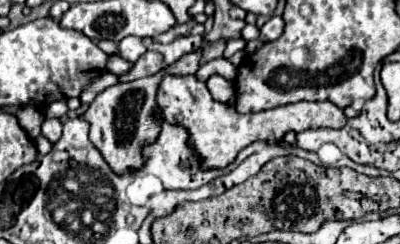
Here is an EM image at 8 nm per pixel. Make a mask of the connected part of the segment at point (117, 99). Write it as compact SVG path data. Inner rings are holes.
M202 48L194 50L194 54L184 54L178 62L168 64L154 76L110 86L104 92L100 92L88 106L88 110L80 116L82 120L90 122L90 142L96 146L102 158L106 158L106 164L112 168L114 174L124 176L126 172L136 172L146 164L142 150L144 146L158 140L162 128L162 122L156 116L156 92L162 78L166 74L178 74L178 76L194 74L200 66L200 58L202 58Z

